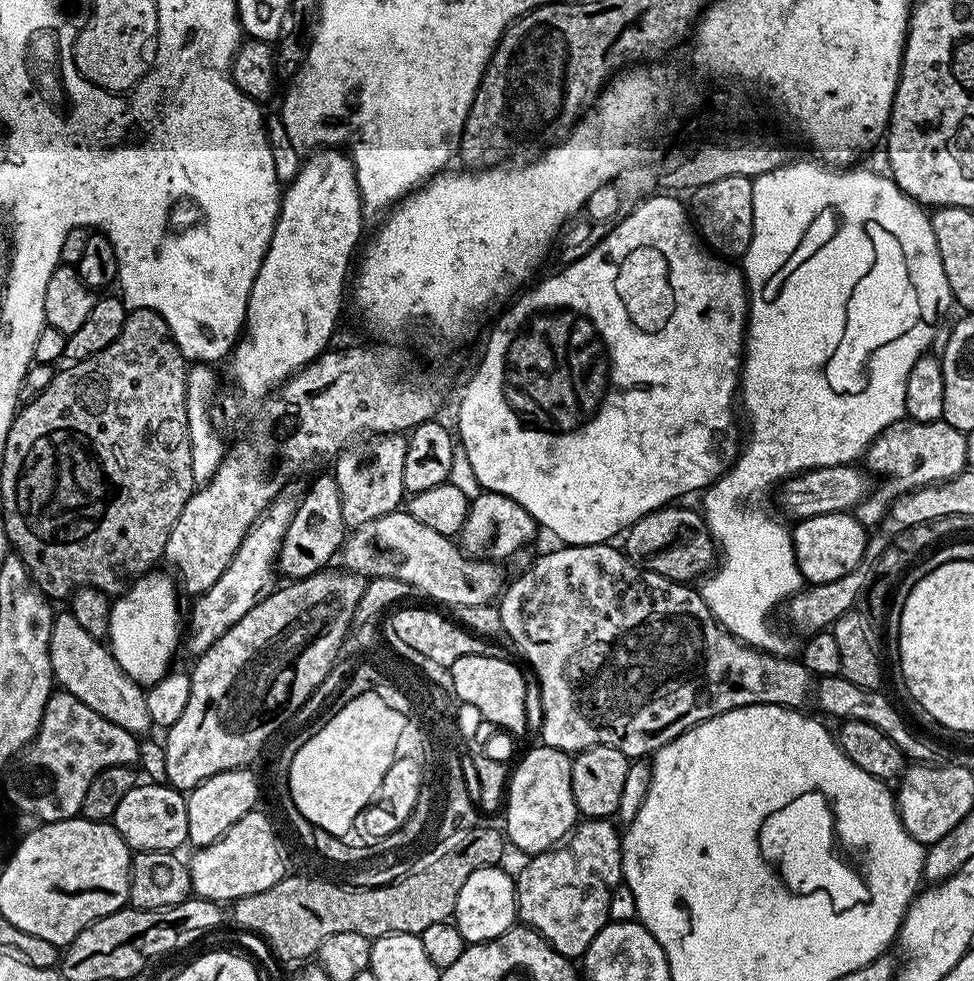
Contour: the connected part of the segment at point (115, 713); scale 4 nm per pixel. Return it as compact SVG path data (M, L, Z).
M59 613L53 619L49 648L53 677L65 691L128 733L135 736L149 733L147 731L151 730L153 723L146 705L145 689L125 675L111 649L90 636L71 613Z

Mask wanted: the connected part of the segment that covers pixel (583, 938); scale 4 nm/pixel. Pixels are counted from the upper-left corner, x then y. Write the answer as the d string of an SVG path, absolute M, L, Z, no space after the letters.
M584 818L559 846L537 852L516 881L516 914L521 925L544 937L558 954L580 958L609 924L612 891L622 882L624 853L617 825L608 818Z

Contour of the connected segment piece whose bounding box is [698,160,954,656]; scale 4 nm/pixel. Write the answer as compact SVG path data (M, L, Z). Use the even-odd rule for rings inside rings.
M800 160L795 164L795 162L789 162L783 164L778 170L774 170L770 174L762 174L761 176L755 177L753 179L753 237L750 240L749 249L746 250L744 256L742 257L742 271L744 273L744 279L748 286L748 318L746 321L746 339L744 342L744 354L742 357L742 387L738 392L738 400L742 405L742 412L748 415L748 424L752 429L747 429L746 432L746 443L743 445L742 451L736 458L736 463L724 473L723 476L719 476L717 480L712 483L709 488L703 489L702 497L704 496L704 508L702 507L702 515L704 517L705 524L708 525L708 531L712 534L712 539L716 541L719 551L722 555L718 560L718 567L699 585L698 591L700 597L706 602L706 606L714 614L716 621L731 634L735 636L737 640L740 640L743 644L749 644L752 648L758 648L766 652L771 652L778 656L788 656L790 650L788 650L788 640L780 632L775 632L772 629L772 624L768 619L772 616L772 611L776 607L783 605L787 601L789 596L799 592L802 587L802 577L800 574L800 567L796 564L796 555L794 554L794 546L792 545L792 534L789 525L784 525L783 519L771 520L768 517L768 512L764 508L756 508L760 504L760 499L763 498L764 492L763 488L768 488L773 484L773 486L779 485L781 482L786 481L791 478L791 476L797 476L799 472L806 472L810 468L821 468L822 466L838 466L839 464L850 464L860 459L867 453L868 448L872 445L872 440L878 434L882 434L882 430L886 430L886 426L890 426L890 422L901 419L905 415L904 403L906 402L906 378L910 374L910 369L913 368L914 362L918 362L920 356L925 355L929 351L928 348L936 340L936 327L940 324L940 315L947 310L948 307L953 307L954 301L952 298L952 291L950 290L950 282L946 282L946 270L942 270L942 258L940 257L940 251L938 250L938 242L934 242L934 230L932 229L932 222L929 213L925 211L921 205L917 204L916 201L908 197L906 193L900 189L895 182L893 182L887 175L879 176L876 172L871 172L868 168L860 168L861 166L829 166L823 162L815 162L816 164L811 164L808 160Z

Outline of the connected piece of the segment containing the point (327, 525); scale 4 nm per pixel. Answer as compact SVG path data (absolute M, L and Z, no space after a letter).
M335 475L320 476L308 488L308 493L297 503L296 513L288 527L284 547L280 550L278 568L292 580L303 580L315 572L327 569L343 549L346 529L342 518L342 498L338 498Z

